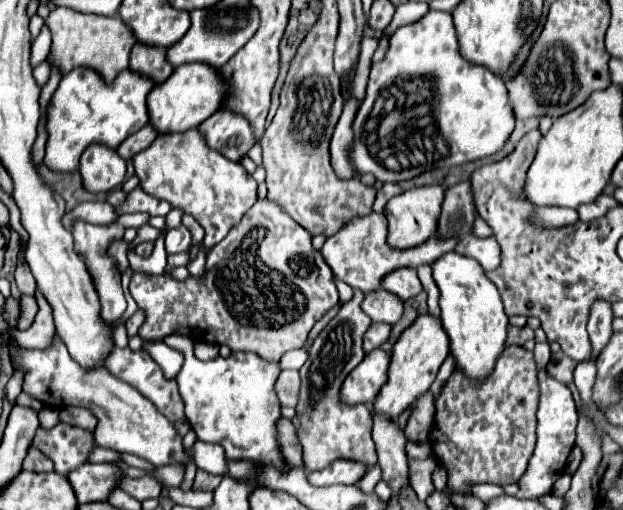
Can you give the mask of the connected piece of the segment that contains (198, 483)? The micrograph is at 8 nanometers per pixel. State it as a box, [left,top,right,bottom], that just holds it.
[193,470,221,490]

